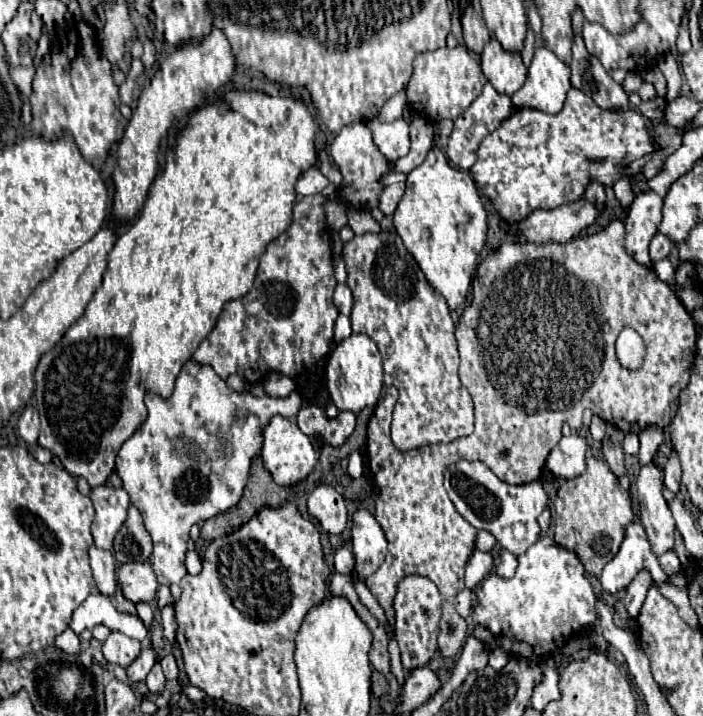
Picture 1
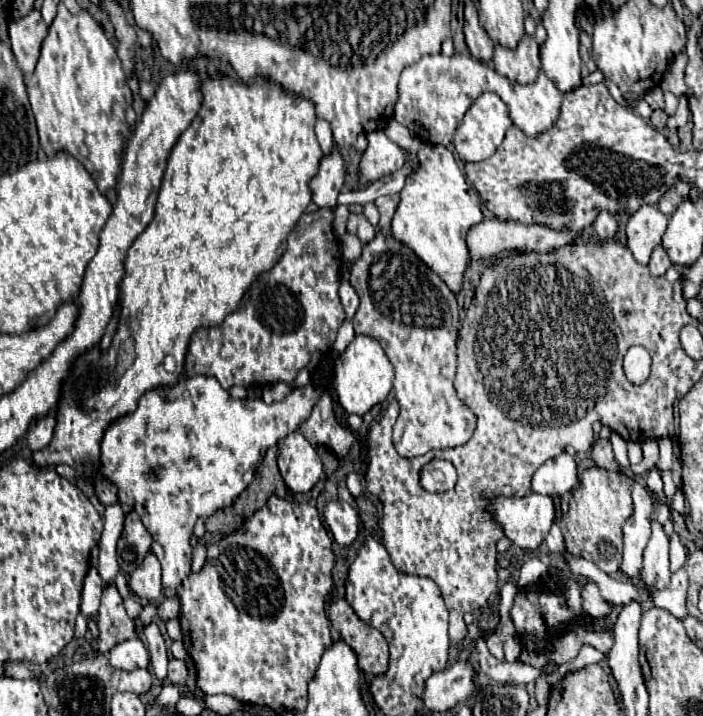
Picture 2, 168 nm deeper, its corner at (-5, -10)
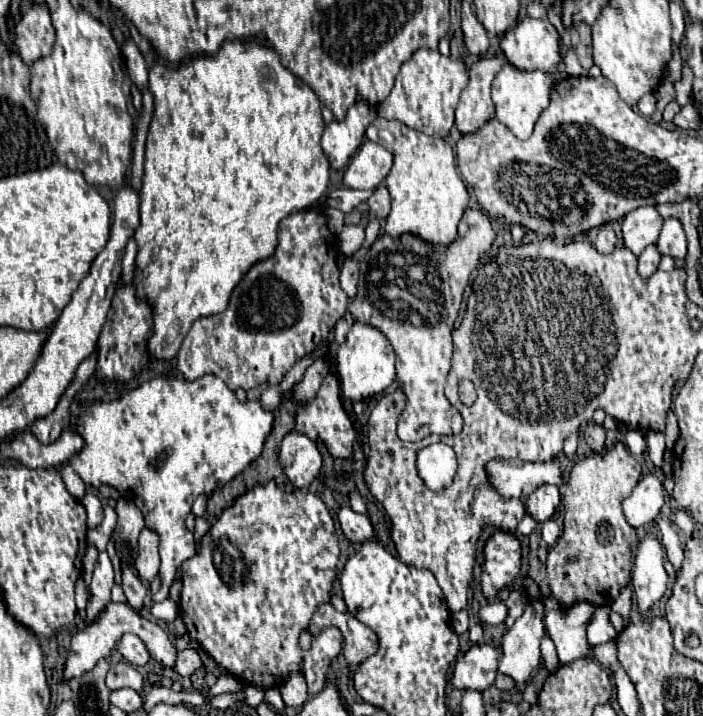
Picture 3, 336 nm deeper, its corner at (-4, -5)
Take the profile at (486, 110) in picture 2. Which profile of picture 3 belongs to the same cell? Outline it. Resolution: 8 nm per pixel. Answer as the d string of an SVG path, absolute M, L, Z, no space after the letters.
M495 55L491 59L479 59L477 63L473 63L469 67L469 83L467 87L463 89L461 93L461 101L455 109L455 123L459 127L461 133L471 133L471 131L477 131L485 121L489 121L493 117L493 101L487 99L489 93L491 93L491 81L495 79L495 75L499 73L499 69L503 67L505 59Z

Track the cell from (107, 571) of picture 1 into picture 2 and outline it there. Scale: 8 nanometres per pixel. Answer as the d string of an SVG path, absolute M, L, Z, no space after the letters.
M108 584L102 594L102 604L98 610L98 630L100 638L96 640L98 652L108 652L116 644L138 636L134 620L128 618L122 596L118 594L114 584Z

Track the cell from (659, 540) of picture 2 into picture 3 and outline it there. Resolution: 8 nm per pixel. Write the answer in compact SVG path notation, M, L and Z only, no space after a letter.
M645 535L639 543L633 567L633 591L637 601L639 615L651 611L651 607L665 595L667 591L667 573L663 569L663 545L653 535Z

